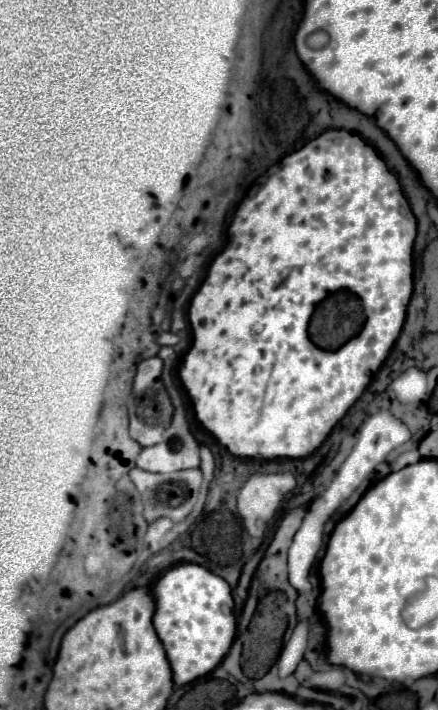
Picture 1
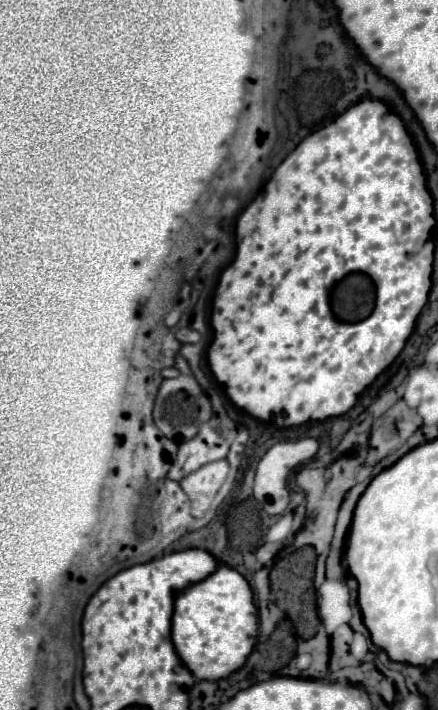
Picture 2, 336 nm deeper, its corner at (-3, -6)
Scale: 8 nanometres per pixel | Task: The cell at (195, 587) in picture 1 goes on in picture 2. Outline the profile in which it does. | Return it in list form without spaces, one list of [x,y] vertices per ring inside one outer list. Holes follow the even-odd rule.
[[[220,565],[208,579],[176,597],[172,617],[174,647],[196,679],[216,681],[238,671],[256,645],[258,609],[248,581],[232,567]]]

